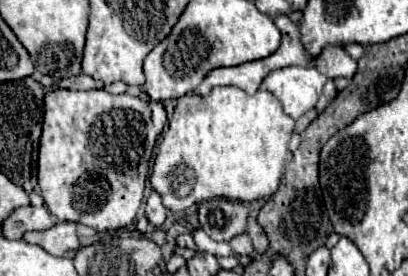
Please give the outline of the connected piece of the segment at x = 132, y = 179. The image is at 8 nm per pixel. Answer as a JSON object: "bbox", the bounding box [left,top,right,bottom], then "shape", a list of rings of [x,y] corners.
{"bbox":[37,89,165,231],"shape":[[[105,89],[47,91],[37,161],[39,191],[47,209],[59,221],[83,223],[95,231],[131,225],[143,201],[149,161],[165,121],[163,105],[147,97],[111,95]]]}

